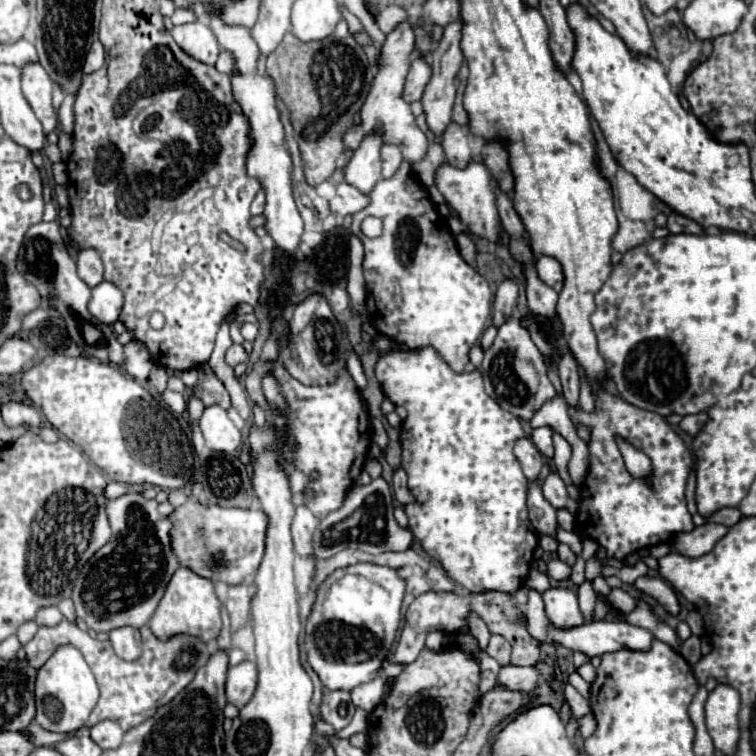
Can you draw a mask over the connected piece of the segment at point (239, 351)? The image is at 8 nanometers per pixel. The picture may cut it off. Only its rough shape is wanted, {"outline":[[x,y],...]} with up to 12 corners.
{"outline":[[231,345],[227,351],[227,365],[235,367],[247,363],[243,345]]}

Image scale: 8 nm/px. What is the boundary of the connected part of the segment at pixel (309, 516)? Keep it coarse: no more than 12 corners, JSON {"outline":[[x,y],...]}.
{"outline":[[305,505],[297,507],[291,533],[295,551],[315,561],[313,533],[319,519]]}

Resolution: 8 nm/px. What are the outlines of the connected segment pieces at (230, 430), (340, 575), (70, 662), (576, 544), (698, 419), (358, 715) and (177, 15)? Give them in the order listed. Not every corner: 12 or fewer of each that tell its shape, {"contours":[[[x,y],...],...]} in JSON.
{"contours":[[[219,405],[201,415],[207,447],[235,453],[243,443],[241,431]],[[357,563],[317,589],[309,665],[351,691],[381,671],[405,581]],[[61,645],[37,671],[35,721],[85,727],[97,683],[83,655]],[[559,527],[557,539],[567,543],[575,553],[581,551],[577,533]],[[705,411],[685,415],[679,423],[693,437],[707,419]],[[361,707],[355,709],[351,723],[337,735],[351,737],[367,731],[369,713]],[[175,9],[171,21],[193,23],[197,15],[191,9]]]}

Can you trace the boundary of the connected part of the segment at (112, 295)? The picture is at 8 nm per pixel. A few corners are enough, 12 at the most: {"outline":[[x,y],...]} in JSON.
{"outline":[[101,281],[91,289],[87,309],[105,325],[115,323],[123,291]]}

